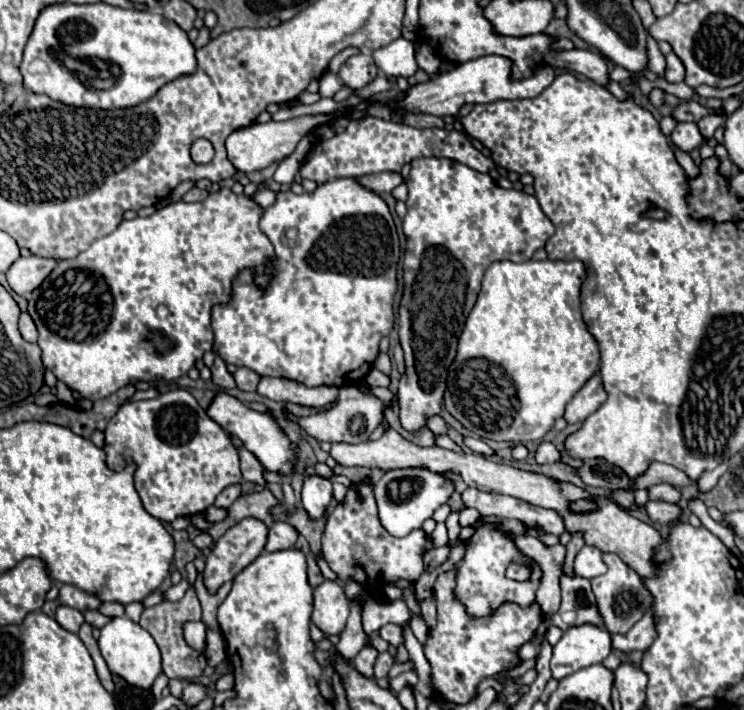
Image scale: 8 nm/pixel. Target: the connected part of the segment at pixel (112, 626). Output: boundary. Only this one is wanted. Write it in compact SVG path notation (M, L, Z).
M112 618L108 624L104 624L100 628L98 648L110 672L122 676L132 686L150 688L156 676L162 672L160 652L158 652L158 646L154 644L154 638L140 624L132 622L130 618Z

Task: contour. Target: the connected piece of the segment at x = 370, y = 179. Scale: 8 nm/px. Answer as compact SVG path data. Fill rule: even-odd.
M382 172L382 174L374 174L374 176L358 176L356 180L364 188L368 188L376 194L382 194L382 192L392 192L402 182L402 176L396 172Z

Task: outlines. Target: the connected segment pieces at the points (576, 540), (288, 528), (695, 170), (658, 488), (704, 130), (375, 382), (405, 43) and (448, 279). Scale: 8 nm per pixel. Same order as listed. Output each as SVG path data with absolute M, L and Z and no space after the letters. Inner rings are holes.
M576 532L576 534L572 534L572 540L568 542L568 552L566 552L566 566L564 566L564 572L568 572L568 574L572 574L572 562L574 562L574 556L580 552L580 548L584 546L584 536L582 536L582 532Z
M274 522L272 528L268 528L268 540L264 550L266 552L278 552L278 550L288 550L296 544L298 532L292 524L288 522Z
M671 144L672 150L674 150L674 154L676 156L676 160L680 162L680 166L686 170L686 174L690 176L690 178L694 178L694 176L698 176L700 174L700 166L690 158L690 154L686 154L686 152L682 152L682 150L676 148L673 144Z
M656 484L648 488L648 500L662 500L662 502L678 502L680 492L670 484Z
M706 116L706 118L702 118L700 122L698 122L698 128L700 128L700 134L704 136L704 138L712 138L714 136L714 130L716 128L720 128L724 124L724 118L722 116Z
M372 368L372 370L370 370L370 374L366 376L366 382L368 382L370 386L384 386L384 388L388 388L388 386L390 386L390 378L388 378L386 374L378 372L376 368Z
M398 38L374 50L372 56L374 56L378 70L384 72L386 76L410 78L418 70L418 64L414 60L414 44L406 38Z
M416 158L410 162L410 176L406 180L408 200L402 230L406 236L404 252L404 296L400 302L400 344L406 358L406 374L398 388L400 422L406 430L418 430L426 418L440 414L442 396L446 390L448 366L456 356L456 344L464 322L476 304L480 282L486 268L494 260L524 262L530 260L538 248L554 234L554 226L538 206L538 200L526 192L500 188L490 174L476 172L450 158Z

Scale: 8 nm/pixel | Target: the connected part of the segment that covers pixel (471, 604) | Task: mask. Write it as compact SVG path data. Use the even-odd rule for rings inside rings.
M480 526L476 534L468 540L468 550L464 558L456 564L458 580L456 580L456 596L466 604L470 616L486 616L494 612L502 602L510 600L520 606L530 606L536 600L536 588L540 582L540 568L534 560L522 556L522 552L514 546L510 536L504 536L496 526ZM510 562L528 562L532 566L532 578L528 582L514 582L504 576L504 570Z

